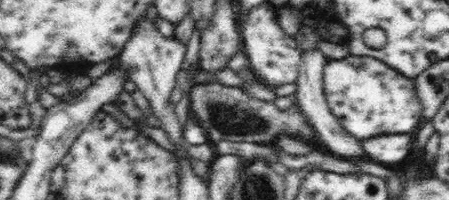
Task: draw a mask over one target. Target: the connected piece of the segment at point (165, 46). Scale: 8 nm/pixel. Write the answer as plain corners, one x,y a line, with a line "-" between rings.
142,17
135,24
131,37
119,55
117,64
129,75
129,80
136,83
138,90
147,98
154,116
160,121
160,128
167,133
170,140
184,148
188,148
189,144
184,138
183,127
176,116
176,106
170,103
170,96
175,88
176,76
182,68
186,52
186,44
175,38
164,37
152,21

